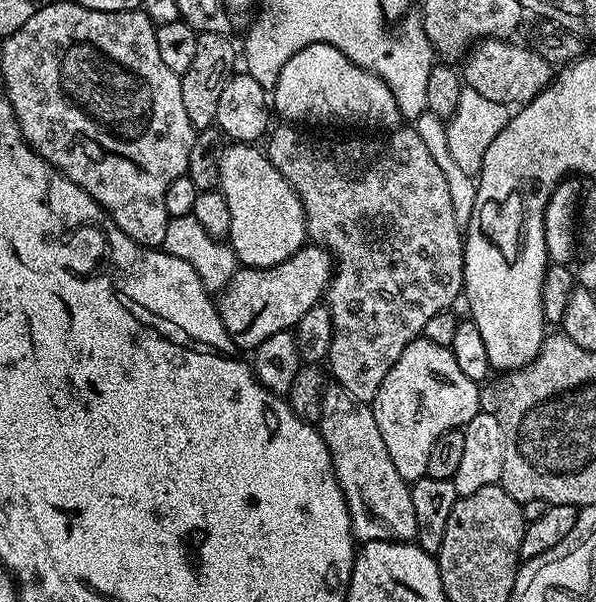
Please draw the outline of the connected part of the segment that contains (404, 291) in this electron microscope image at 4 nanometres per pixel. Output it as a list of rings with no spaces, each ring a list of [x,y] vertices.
[[[280,124],[280,127],[278,127],[278,128],[277,128],[277,130],[276,130],[276,127],[275,127],[275,129],[273,129],[273,130],[272,130],[272,131],[271,131],[271,133],[269,133],[269,134],[268,134],[268,135],[267,135],[267,138],[266,138],[266,143],[267,143],[267,142],[268,142],[268,146],[267,146],[267,145],[266,145],[266,153],[267,153],[267,155],[268,155],[268,158],[269,158],[269,160],[270,160],[270,161],[272,161],[272,163],[273,163],[273,164],[274,164],[274,168],[278,168],[278,172],[282,172],[282,176],[283,176],[283,177],[284,177],[284,178],[285,178],[285,179],[286,179],[286,180],[287,180],[287,181],[288,181],[288,183],[289,183],[289,184],[290,184],[290,188],[294,188],[294,192],[295,192],[295,193],[296,193],[296,195],[297,195],[297,196],[298,196],[298,200],[299,200],[299,201],[300,201],[300,203],[301,203],[301,204],[302,204],[302,208],[303,208],[303,209],[304,209],[304,219],[305,219],[305,220],[306,220],[306,228],[307,228],[307,229],[308,229],[308,238],[309,238],[309,239],[311,239],[311,241],[312,241],[312,242],[313,242],[313,243],[315,243],[315,245],[318,245],[318,246],[323,246],[323,247],[324,247],[324,249],[325,249],[325,250],[327,250],[327,251],[328,251],[328,253],[329,253],[329,254],[331,254],[331,255],[332,255],[332,257],[333,257],[333,259],[334,259],[334,273],[333,273],[333,275],[332,275],[332,280],[331,280],[331,282],[329,282],[329,283],[328,283],[328,288],[327,288],[327,291],[326,291],[326,305],[327,305],[327,308],[328,308],[328,311],[329,311],[329,312],[330,312],[330,313],[332,313],[332,343],[331,343],[331,344],[330,344],[330,348],[329,348],[329,349],[328,349],[328,356],[327,356],[327,359],[326,359],[326,366],[327,366],[327,369],[328,369],[328,370],[329,370],[329,371],[330,371],[330,374],[331,374],[331,370],[330,370],[330,369],[332,369],[332,374],[333,374],[333,376],[334,376],[334,377],[336,377],[336,378],[333,378],[333,379],[334,379],[334,382],[335,382],[335,385],[338,385],[338,386],[341,386],[341,388],[342,388],[342,389],[344,389],[344,390],[345,390],[345,391],[346,391],[346,392],[350,392],[350,393],[351,393],[351,394],[353,394],[353,395],[354,395],[354,397],[356,397],[356,400],[357,400],[357,402],[359,402],[359,403],[361,403],[361,404],[370,404],[370,403],[372,403],[372,401],[373,401],[373,400],[374,400],[374,396],[378,396],[378,388],[382,388],[382,380],[386,380],[386,372],[390,372],[390,368],[394,368],[394,364],[395,364],[395,363],[396,363],[396,361],[397,361],[397,360],[398,360],[398,356],[402,356],[402,352],[406,352],[406,348],[407,348],[407,347],[408,347],[408,345],[409,345],[409,344],[410,344],[410,343],[411,343],[411,342],[412,342],[412,341],[413,341],[413,340],[414,340],[414,339],[416,339],[416,338],[418,338],[418,337],[421,337],[421,335],[423,335],[423,332],[424,332],[424,329],[425,329],[425,328],[426,328],[426,320],[430,320],[430,316],[434,316],[434,315],[436,315],[436,313],[438,313],[438,312],[442,312],[442,311],[443,311],[443,310],[452,310],[452,309],[453,309],[453,307],[455,307],[455,305],[454,305],[454,304],[455,304],[455,302],[456,302],[456,297],[457,297],[457,298],[458,298],[458,299],[459,299],[459,298],[460,298],[460,297],[461,297],[461,294],[462,294],[462,291],[463,291],[463,289],[464,289],[464,234],[463,234],[463,233],[462,233],[462,223],[460,223],[460,221],[459,221],[459,220],[458,220],[458,217],[457,217],[457,216],[455,216],[455,212],[454,212],[454,205],[453,205],[453,201],[452,201],[452,200],[451,200],[451,198],[450,198],[450,191],[449,191],[449,185],[448,185],[448,183],[447,183],[447,182],[446,182],[446,176],[444,176],[444,175],[443,175],[443,172],[442,172],[442,169],[441,169],[441,168],[438,168],[438,163],[437,163],[437,161],[435,161],[435,160],[434,160],[434,159],[433,159],[433,157],[432,157],[432,156],[431,156],[431,154],[430,154],[430,151],[429,151],[429,149],[427,149],[427,148],[426,148],[426,146],[425,146],[425,144],[423,144],[423,142],[422,142],[422,138],[421,138],[421,137],[420,137],[420,136],[419,136],[419,134],[418,134],[418,132],[417,132],[417,131],[416,131],[416,129],[415,129],[415,128],[408,128],[408,130],[404,130],[404,129],[405,129],[405,128],[392,128],[392,129],[389,129],[389,130],[388,130],[388,131],[387,131],[387,133],[385,133],[385,134],[388,134],[388,135],[386,135],[386,136],[385,136],[385,138],[340,138],[340,139],[336,139],[336,138],[315,138],[315,136],[314,136],[314,135],[312,135],[312,134],[303,134],[303,132],[302,132],[302,131],[300,131],[300,130],[303,130],[303,129],[300,129],[300,128],[297,128],[297,127],[296,127],[296,126],[295,126],[295,125],[292,125],[292,124]]]

